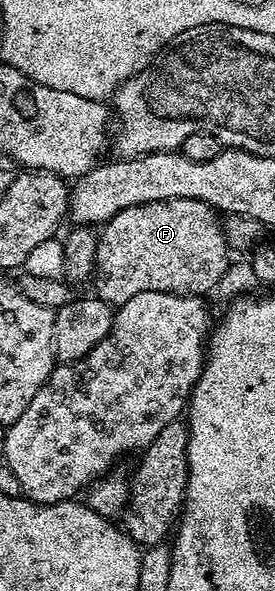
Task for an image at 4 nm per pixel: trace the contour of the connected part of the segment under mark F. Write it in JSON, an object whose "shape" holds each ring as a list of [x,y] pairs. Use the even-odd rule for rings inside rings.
{"shape":[[[188,198],[148,202],[120,210],[98,232],[98,299],[111,306],[121,306],[128,298],[145,292],[200,297],[214,292],[228,267],[228,243],[222,225],[215,209]]]}

